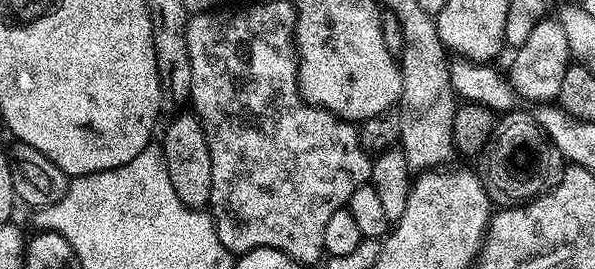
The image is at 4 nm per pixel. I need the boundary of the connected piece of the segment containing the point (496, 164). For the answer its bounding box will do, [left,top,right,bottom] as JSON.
[478,110,564,206]

